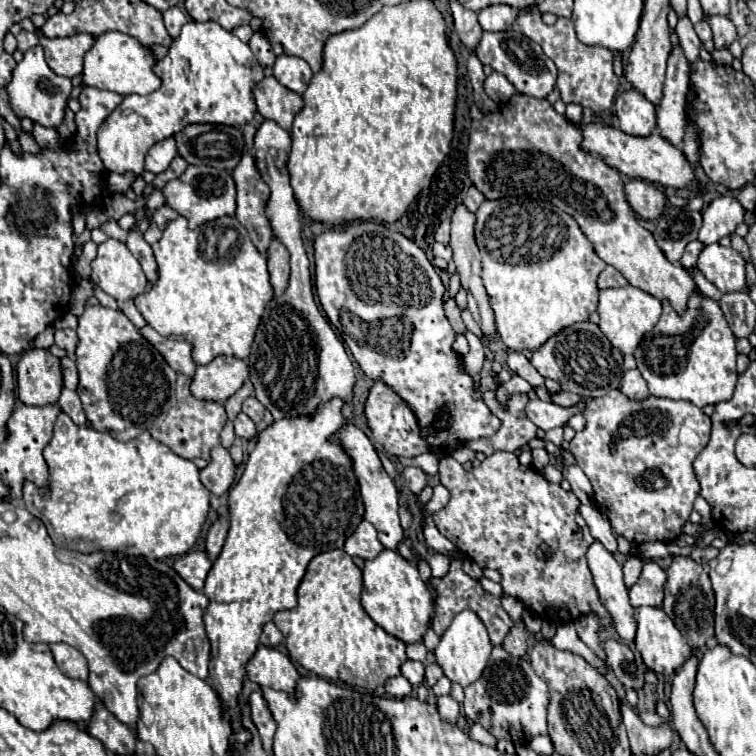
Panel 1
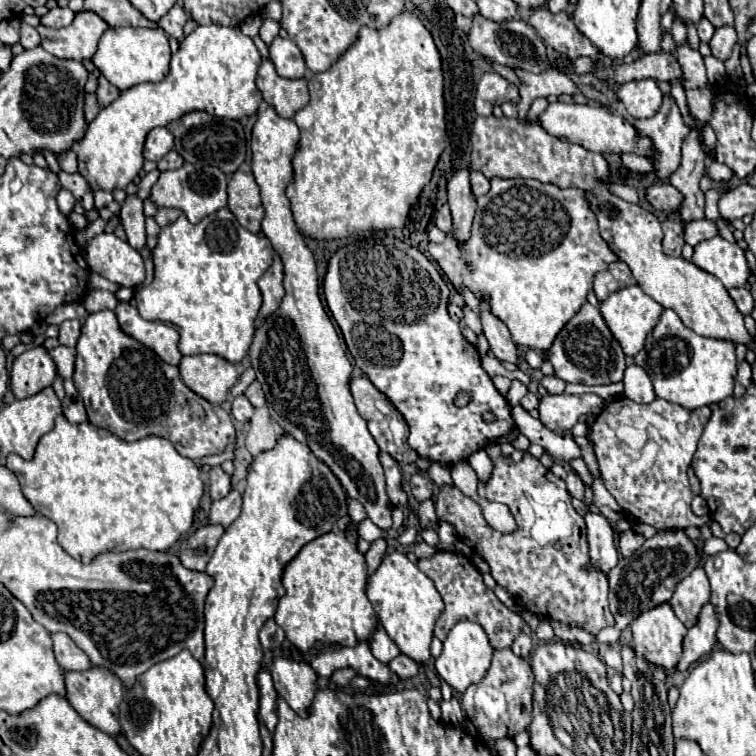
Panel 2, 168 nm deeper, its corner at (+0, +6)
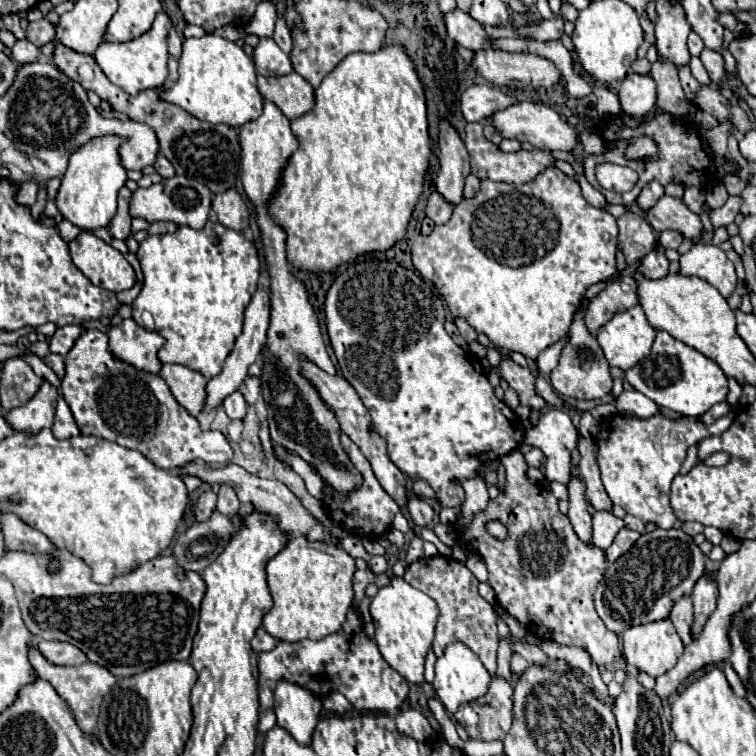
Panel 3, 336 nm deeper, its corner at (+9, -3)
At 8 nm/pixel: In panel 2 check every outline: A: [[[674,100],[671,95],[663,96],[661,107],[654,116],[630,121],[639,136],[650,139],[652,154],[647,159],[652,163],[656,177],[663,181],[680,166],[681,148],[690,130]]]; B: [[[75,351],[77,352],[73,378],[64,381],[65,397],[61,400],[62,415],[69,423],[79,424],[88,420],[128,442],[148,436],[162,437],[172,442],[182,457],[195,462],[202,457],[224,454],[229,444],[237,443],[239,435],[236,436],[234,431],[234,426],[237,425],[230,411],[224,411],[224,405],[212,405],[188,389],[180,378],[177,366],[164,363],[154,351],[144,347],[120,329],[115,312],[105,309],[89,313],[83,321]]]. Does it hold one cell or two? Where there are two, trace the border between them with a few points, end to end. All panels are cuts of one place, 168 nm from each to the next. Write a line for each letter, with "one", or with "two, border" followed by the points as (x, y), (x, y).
A: one
B: two, border (73, 378), (73, 385), (81, 397), (87, 419)

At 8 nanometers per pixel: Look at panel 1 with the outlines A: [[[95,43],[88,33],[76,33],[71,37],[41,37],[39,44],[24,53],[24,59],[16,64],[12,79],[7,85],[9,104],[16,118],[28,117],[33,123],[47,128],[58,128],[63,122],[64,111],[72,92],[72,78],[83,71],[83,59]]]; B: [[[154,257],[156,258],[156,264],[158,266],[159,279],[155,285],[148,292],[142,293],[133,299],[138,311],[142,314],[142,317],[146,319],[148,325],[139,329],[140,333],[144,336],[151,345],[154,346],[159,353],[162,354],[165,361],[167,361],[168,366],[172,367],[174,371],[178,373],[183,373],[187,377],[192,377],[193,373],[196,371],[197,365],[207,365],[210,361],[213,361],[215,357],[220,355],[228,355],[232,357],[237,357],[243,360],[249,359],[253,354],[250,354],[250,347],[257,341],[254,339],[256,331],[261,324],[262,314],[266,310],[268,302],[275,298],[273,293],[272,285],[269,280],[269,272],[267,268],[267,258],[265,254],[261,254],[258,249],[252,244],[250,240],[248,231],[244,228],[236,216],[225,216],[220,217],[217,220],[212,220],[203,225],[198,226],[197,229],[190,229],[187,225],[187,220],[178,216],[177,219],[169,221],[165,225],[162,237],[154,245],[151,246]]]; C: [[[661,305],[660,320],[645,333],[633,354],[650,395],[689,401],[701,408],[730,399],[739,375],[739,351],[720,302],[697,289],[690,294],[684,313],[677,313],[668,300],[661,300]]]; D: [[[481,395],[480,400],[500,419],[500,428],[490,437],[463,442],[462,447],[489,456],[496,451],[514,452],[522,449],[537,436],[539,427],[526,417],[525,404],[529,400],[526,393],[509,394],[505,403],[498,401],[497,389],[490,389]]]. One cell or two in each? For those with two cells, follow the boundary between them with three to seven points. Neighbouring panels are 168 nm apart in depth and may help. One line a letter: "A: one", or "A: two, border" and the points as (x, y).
A: two, border (39, 44), (43, 48), (46, 63), (57, 74), (66, 76), (70, 80)
B: two, border (148, 323), (161, 334), (186, 340), (192, 346), (191, 356), (197, 364)
C: one
D: one

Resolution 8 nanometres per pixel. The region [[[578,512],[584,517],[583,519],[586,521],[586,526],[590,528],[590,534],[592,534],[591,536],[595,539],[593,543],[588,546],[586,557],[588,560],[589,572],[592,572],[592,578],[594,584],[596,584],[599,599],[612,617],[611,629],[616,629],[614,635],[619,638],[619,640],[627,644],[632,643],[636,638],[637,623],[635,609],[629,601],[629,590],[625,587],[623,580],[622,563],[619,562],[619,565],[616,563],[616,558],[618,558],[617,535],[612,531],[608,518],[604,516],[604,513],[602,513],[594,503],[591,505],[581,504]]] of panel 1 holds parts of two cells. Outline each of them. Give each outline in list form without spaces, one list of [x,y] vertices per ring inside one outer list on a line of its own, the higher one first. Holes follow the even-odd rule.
[[[594,503],[591,505],[581,504],[578,512],[584,517],[586,526],[590,529],[591,536],[599,541],[609,553],[618,555],[617,535],[612,531],[610,521]]]
[[[596,540],[588,546],[586,557],[588,560],[589,572],[592,572],[592,578],[594,584],[596,584],[599,599],[612,617],[611,629],[616,629],[616,633],[614,633],[614,635],[624,643],[632,643],[636,638],[637,623],[635,618],[635,609],[629,601],[629,590],[625,587],[623,580],[622,563],[619,562],[618,565],[618,563],[616,563],[616,558],[618,558],[617,555],[609,553],[607,549],[605,549],[604,546]]]

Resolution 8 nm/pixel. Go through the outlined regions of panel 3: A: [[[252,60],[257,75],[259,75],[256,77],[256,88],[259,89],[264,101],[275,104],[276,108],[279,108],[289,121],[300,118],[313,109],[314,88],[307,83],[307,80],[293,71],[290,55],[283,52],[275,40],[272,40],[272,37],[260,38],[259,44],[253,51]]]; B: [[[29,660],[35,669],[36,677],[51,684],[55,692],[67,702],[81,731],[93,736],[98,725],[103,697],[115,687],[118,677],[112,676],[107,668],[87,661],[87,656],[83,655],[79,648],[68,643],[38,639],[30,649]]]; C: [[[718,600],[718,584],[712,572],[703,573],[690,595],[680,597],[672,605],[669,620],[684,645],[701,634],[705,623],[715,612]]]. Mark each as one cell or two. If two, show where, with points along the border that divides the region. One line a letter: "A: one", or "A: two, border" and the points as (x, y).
A: two, border (293, 71), (281, 76), (259, 76)
B: two, border (35, 645), (37, 650), (55, 666), (77, 666), (88, 661)
C: two, border (690, 594), (692, 619), (689, 632), (692, 638)

